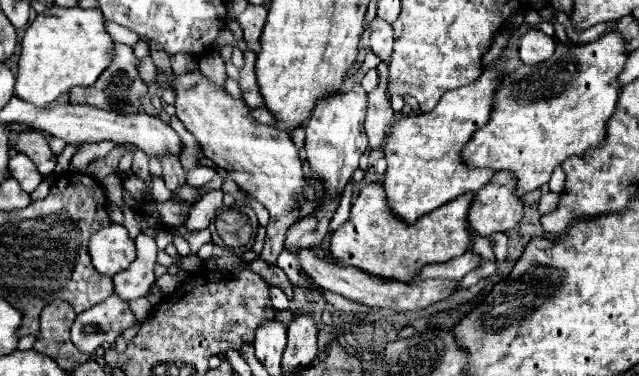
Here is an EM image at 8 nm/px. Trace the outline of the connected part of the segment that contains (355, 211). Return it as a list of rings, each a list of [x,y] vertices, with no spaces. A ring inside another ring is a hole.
[[[378,182],[366,184],[360,190],[356,202],[352,204],[348,220],[334,232],[330,252],[344,266],[358,266],[364,272],[378,274],[382,278],[412,282],[414,272],[418,272],[422,264],[448,262],[468,250],[468,242],[472,236],[468,224],[468,210],[472,200],[474,192],[466,192],[446,202],[444,206],[432,210],[430,214],[424,214],[414,224],[406,224],[390,210],[384,186]]]

